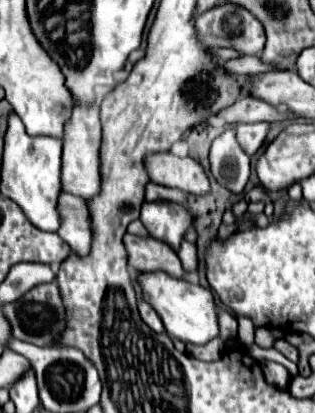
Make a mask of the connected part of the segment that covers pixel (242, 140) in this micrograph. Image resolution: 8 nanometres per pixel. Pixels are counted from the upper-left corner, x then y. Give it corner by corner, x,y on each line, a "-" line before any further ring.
257,122
257,124
239,124
235,128
235,136
237,136
237,142
241,144
241,148
249,154
249,156
255,156
265,138
267,138
267,132
269,132
269,124
265,122

